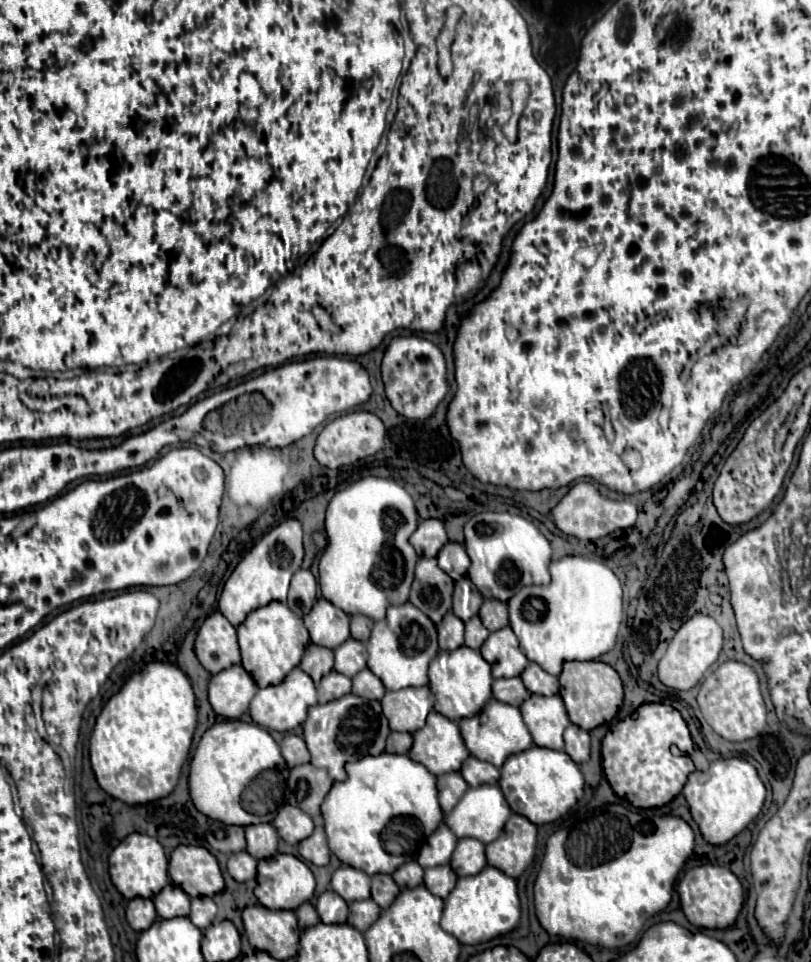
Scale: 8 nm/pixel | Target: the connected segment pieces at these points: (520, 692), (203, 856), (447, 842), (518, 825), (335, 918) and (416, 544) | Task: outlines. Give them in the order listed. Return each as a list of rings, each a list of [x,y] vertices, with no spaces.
[[[512,677],[512,679],[496,679],[492,683],[492,695],[508,705],[518,707],[524,699],[530,697],[530,693],[526,691],[524,683],[520,677]]]
[[[178,845],[170,855],[168,873],[172,883],[190,897],[212,897],[224,889],[218,861],[204,847]]]
[[[440,823],[440,827],[426,839],[424,847],[420,849],[418,863],[424,869],[450,863],[450,857],[452,857],[452,851],[456,847],[456,841],[458,841],[458,837],[452,835],[452,831],[448,831],[448,825]]]
[[[512,813],[504,829],[496,841],[486,845],[486,861],[516,879],[534,859],[536,825]]]
[[[332,889],[324,891],[318,897],[316,903],[318,915],[322,923],[346,923],[348,919],[348,905],[344,899],[340,899],[340,895],[336,895]]]
[[[422,519],[410,537],[410,543],[416,549],[418,557],[436,557],[444,543],[448,543],[444,523],[440,519]]]

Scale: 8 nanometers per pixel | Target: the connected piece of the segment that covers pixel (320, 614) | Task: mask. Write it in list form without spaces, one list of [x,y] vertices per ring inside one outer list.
[[[326,599],[316,601],[316,607],[304,617],[304,623],[314,645],[336,649],[350,637],[350,617]]]

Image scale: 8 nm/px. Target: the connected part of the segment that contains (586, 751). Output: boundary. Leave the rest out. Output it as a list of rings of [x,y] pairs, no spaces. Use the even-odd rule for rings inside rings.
[[[570,725],[564,731],[566,753],[572,757],[574,763],[586,763],[590,759],[590,735],[576,725]]]

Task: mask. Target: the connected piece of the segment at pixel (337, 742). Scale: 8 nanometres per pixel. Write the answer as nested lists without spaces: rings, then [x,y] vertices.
[[[344,695],[324,705],[312,707],[308,711],[308,719],[304,723],[304,741],[312,755],[314,767],[324,767],[334,781],[346,779],[346,763],[358,761],[366,755],[384,753],[386,737],[388,737],[388,721],[384,719],[380,701],[370,701],[358,695]]]

